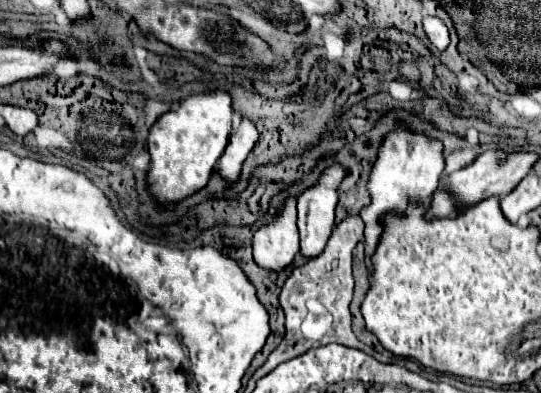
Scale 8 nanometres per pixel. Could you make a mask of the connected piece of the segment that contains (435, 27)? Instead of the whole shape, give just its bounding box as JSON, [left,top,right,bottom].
[423,16,449,50]

